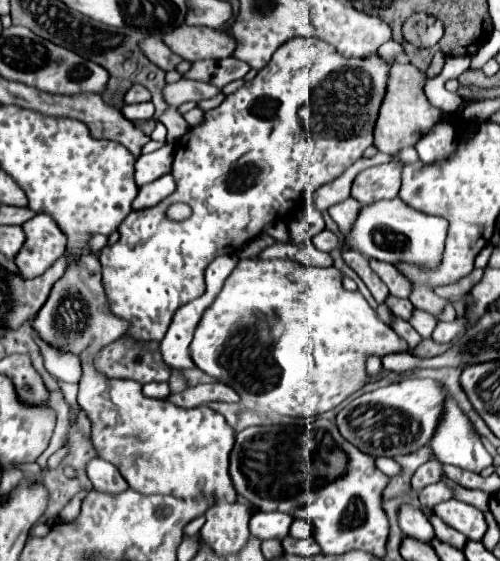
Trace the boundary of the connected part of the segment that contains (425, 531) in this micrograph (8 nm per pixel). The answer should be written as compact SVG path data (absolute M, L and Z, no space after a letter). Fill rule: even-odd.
M402 505L400 511L398 511L398 523L400 523L400 529L408 537L414 537L418 541L432 543L432 539L436 537L432 523L422 513L422 509L416 509L416 507L410 507L410 505Z

